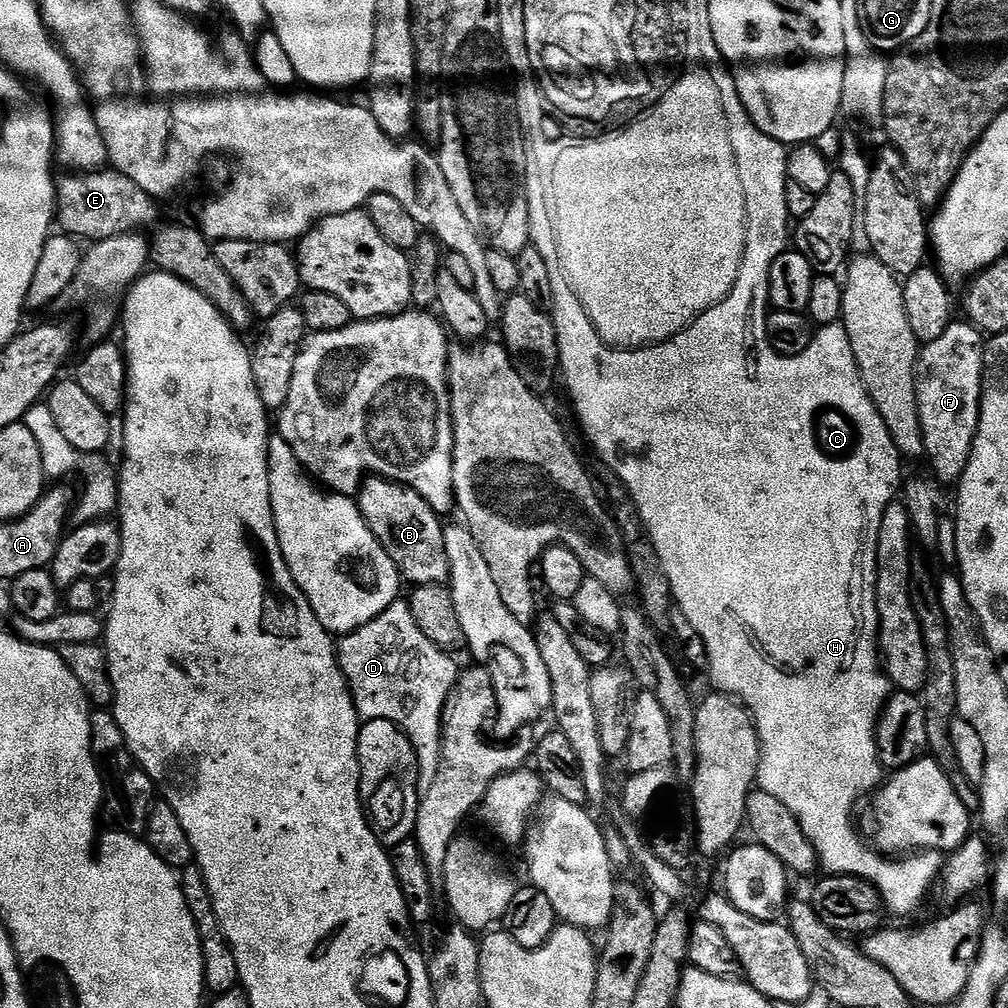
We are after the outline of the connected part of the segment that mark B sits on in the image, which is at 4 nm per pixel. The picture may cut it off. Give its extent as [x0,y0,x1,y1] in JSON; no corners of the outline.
[358,475,450,586]

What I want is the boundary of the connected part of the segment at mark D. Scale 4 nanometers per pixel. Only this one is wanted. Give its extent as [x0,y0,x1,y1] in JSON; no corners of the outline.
[338,598,458,788]

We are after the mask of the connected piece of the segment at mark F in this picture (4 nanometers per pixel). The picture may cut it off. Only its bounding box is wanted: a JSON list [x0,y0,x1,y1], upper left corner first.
[916,322,985,481]

